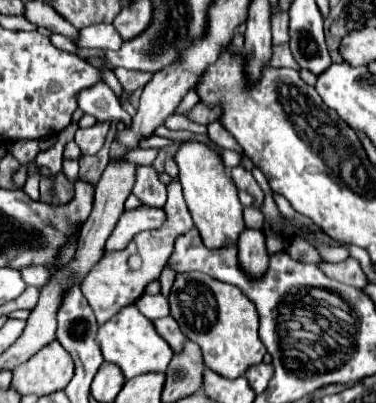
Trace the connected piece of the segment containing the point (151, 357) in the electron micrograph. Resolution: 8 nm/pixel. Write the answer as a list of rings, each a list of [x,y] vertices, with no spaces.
[[[134,303],[126,305],[124,309],[120,309],[116,313],[116,317],[108,319],[100,327],[100,331],[98,331],[98,343],[100,343],[104,359],[108,363],[120,365],[122,373],[126,375],[126,379],[132,379],[136,375],[144,375],[144,373],[150,373],[150,371],[162,373],[162,371],[166,371],[170,359],[174,357],[174,351],[170,349],[170,345],[156,333],[154,323],[150,319],[146,319],[138,311],[138,307]]]

